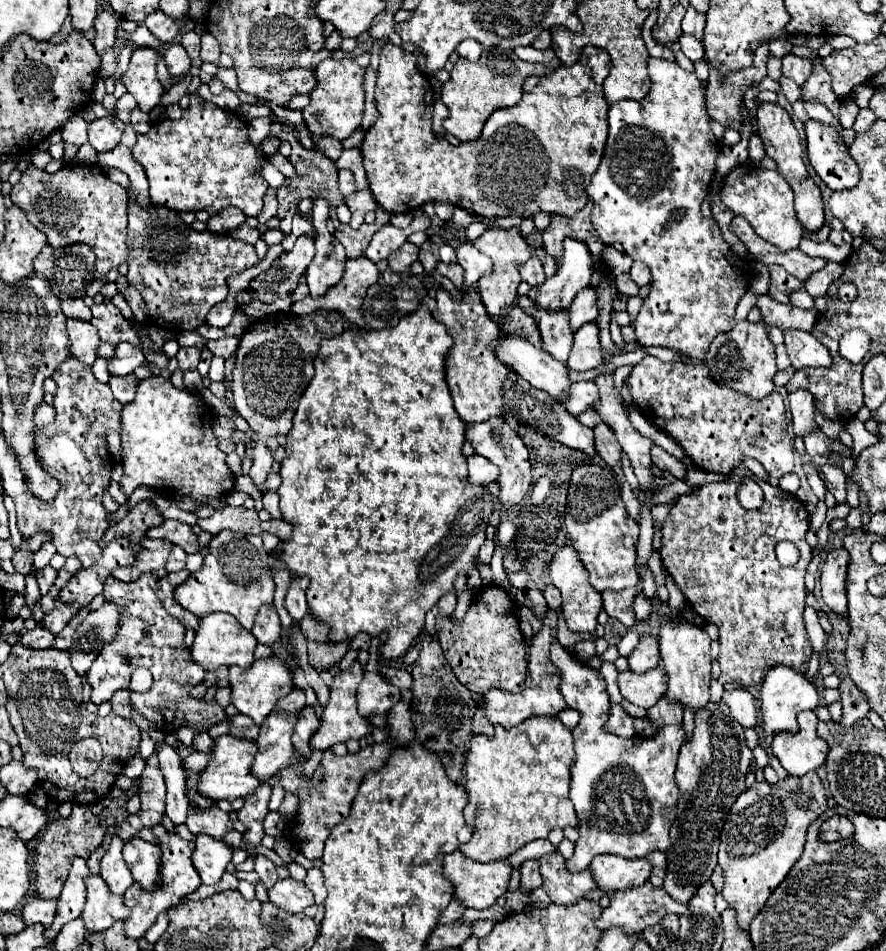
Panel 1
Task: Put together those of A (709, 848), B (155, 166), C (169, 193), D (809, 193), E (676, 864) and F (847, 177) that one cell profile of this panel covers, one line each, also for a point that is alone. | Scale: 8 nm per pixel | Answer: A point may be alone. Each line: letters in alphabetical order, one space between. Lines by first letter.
A E
B C
D
F

